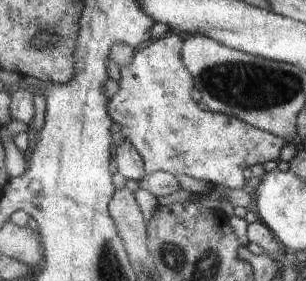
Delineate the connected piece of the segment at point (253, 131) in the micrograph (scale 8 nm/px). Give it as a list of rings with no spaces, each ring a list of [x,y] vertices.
[[[173,32],[138,49],[129,67],[116,69],[119,89],[109,101],[109,115],[121,125],[123,138],[143,157],[145,176],[165,171],[247,190],[245,169],[255,163],[278,162],[286,141],[237,117],[201,109],[191,97],[195,82],[183,63],[183,45],[183,37]]]

